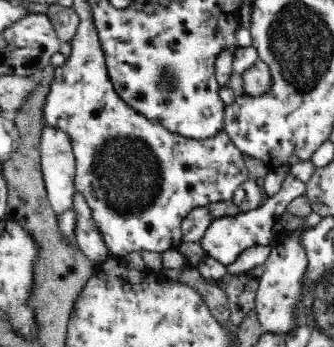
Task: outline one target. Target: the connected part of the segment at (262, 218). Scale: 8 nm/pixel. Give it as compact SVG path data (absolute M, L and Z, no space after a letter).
M292 174L288 175L282 181L280 190L272 196L267 196L257 208L243 212L238 216L224 216L214 220L200 240L200 245L207 255L226 266L236 262L238 257L248 248L252 248L253 245L269 245L275 241L278 230L277 222L281 214L287 212L287 206L294 198L305 194L305 188L306 185L303 180Z

